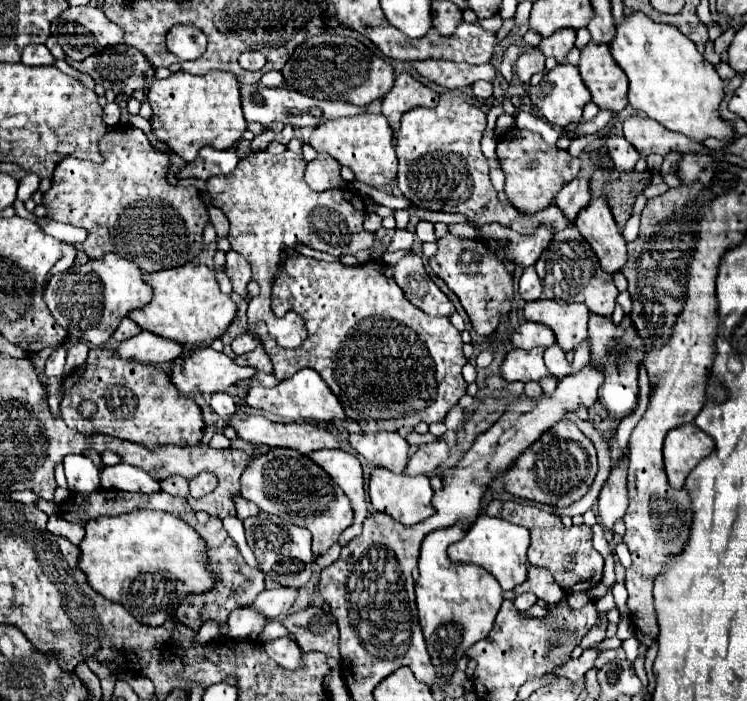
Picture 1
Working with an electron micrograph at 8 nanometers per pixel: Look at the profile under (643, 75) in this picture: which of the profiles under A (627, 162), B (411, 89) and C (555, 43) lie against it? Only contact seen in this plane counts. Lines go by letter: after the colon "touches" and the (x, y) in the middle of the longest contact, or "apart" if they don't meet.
A: apart
B: apart
C: apart

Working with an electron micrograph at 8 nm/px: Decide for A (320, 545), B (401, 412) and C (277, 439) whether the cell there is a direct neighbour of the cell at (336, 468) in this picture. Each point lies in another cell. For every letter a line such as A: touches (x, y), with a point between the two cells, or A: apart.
A: touches (340, 489)
B: apart
C: touches (324, 448)

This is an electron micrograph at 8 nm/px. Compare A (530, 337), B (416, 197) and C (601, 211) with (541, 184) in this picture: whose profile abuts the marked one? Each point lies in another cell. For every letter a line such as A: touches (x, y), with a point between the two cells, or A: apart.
A: apart
B: touches (527, 214)
C: apart

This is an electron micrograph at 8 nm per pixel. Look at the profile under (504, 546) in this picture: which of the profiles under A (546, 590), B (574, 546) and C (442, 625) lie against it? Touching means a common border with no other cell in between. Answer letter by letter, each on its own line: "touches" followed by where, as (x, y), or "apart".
A: touches (525, 579)
B: touches (526, 529)
C: touches (472, 563)

